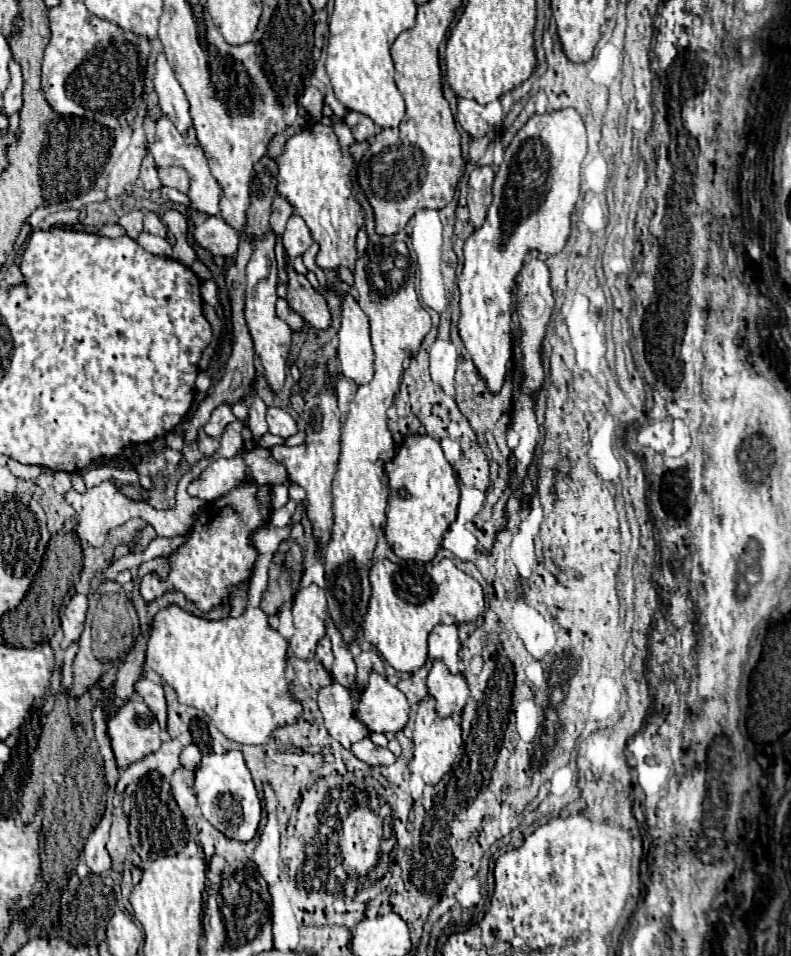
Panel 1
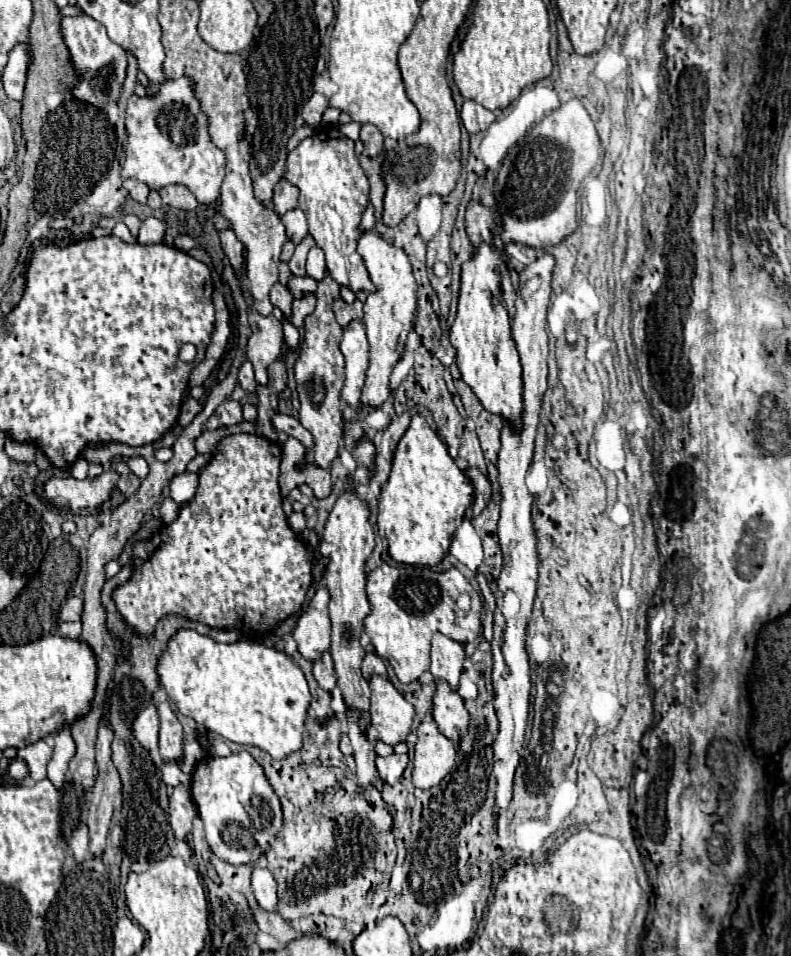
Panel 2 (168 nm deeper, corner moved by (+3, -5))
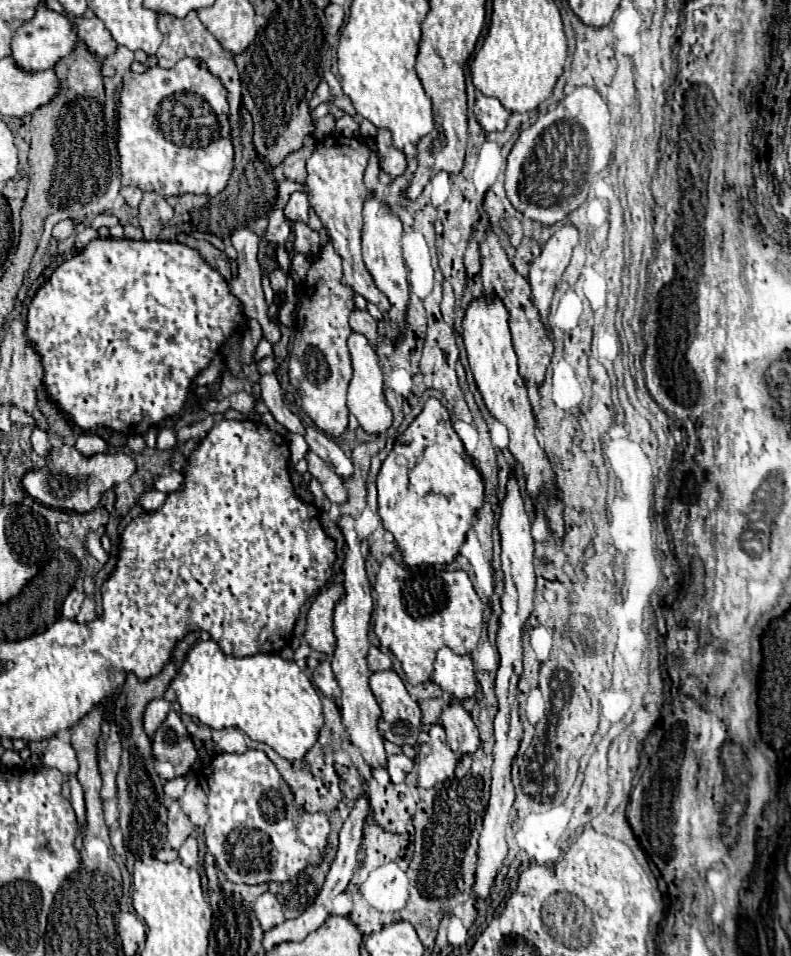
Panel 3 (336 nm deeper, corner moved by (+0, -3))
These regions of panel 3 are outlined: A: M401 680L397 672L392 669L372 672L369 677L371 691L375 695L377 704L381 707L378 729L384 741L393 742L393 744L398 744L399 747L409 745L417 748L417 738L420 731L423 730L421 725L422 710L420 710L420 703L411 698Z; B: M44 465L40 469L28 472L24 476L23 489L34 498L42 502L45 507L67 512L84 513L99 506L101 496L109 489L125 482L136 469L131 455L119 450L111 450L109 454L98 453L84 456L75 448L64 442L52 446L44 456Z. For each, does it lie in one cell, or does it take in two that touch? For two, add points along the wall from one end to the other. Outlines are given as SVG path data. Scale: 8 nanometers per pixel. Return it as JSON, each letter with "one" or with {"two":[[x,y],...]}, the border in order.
{"A":"one","B":"one"}

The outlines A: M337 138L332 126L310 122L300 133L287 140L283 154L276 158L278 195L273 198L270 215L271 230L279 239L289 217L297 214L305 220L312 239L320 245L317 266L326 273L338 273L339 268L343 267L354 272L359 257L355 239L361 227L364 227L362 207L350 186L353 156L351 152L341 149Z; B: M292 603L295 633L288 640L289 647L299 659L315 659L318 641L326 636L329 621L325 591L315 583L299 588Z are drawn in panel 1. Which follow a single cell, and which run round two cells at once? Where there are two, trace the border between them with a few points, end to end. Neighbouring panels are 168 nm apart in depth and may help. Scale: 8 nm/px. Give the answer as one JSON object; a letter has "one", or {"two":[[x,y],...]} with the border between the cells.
{"A":{"two":[[278,194],[280,193],[288,201],[294,213]]},"B":"one"}

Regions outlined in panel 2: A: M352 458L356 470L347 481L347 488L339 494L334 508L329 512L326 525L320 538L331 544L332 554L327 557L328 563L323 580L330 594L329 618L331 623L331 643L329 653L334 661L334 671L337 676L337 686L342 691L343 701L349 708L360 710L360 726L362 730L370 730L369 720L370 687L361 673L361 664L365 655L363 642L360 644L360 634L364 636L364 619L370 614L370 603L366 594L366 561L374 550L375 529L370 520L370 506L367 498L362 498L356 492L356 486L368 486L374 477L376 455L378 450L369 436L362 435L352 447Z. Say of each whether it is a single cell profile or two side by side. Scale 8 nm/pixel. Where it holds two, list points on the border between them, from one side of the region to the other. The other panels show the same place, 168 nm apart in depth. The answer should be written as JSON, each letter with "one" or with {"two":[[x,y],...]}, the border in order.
{"A":"one"}

